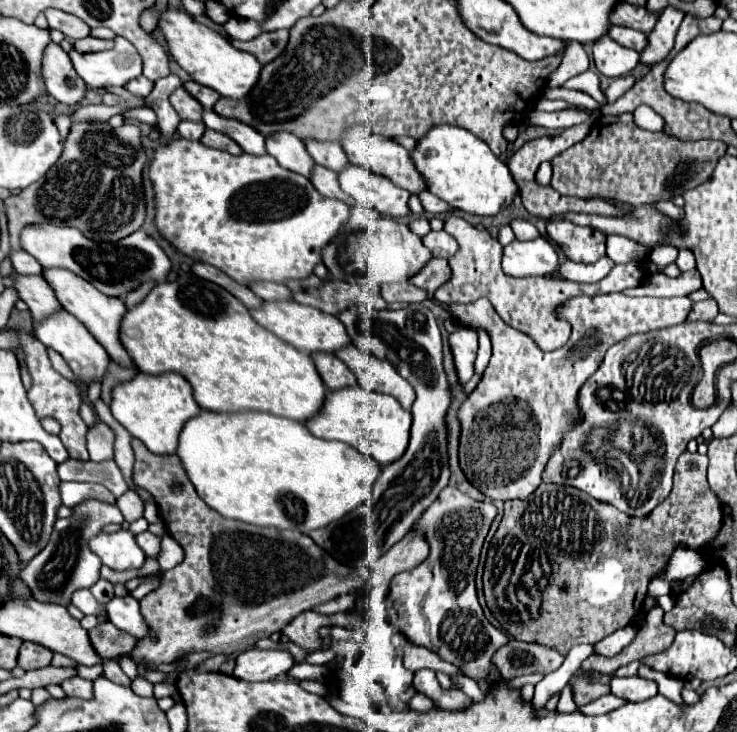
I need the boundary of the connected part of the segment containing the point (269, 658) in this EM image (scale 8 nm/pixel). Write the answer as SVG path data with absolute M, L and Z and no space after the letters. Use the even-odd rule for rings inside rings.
M250 648L238 656L234 676L246 682L266 682L288 672L292 666L294 658L290 652Z

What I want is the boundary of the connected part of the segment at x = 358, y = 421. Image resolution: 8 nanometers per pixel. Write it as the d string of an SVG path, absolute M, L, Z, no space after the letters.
M360 384L332 390L326 396L326 404L316 416L304 422L306 428L324 440L340 440L358 448L368 458L376 460L380 466L392 464L400 454L404 454L410 438L412 414L404 410L396 398L372 390L364 390Z

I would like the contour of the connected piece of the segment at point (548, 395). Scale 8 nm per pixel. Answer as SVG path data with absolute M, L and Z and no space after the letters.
M624 294L574 296L560 310L564 310L564 320L570 322L572 334L562 348L542 352L526 334L508 328L484 298L446 308L454 322L486 330L492 342L490 372L482 376L458 410L460 468L466 480L488 498L524 500L536 490L556 442L578 420L576 394L580 386L598 370L610 346L634 332L668 328L686 318L710 322L718 316L716 300L692 304L690 298L630 298Z

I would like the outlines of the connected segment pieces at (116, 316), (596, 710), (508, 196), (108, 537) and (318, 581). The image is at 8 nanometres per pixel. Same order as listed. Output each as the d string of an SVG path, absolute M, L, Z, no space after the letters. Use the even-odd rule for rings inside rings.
M44 268L42 276L54 290L62 308L66 308L70 314L74 314L90 330L90 334L104 346L104 350L108 352L110 358L116 358L116 362L120 362L124 366L134 366L132 360L128 358L128 352L122 348L122 344L118 340L120 322L126 314L126 306L120 298L110 298L106 294L100 294L100 290L96 290L90 282L86 282L84 278L78 278L74 272L64 270L64 268Z
M606 694L606 696L602 696L602 698L586 704L586 706L580 706L578 710L582 714L586 714L586 716L600 716L600 714L608 714L608 712L612 712L612 710L624 706L624 704L626 702L620 700L620 698L616 698L614 694Z
M452 124L432 126L426 136L416 142L410 158L416 170L422 174L428 192L462 212L494 216L504 210L518 194L518 186L512 180L508 166L492 154L484 140L480 140L466 128Z
M118 530L112 534L100 532L98 536L90 538L88 548L102 560L102 564L110 566L112 570L140 568L146 560L130 530Z
M132 438L132 450L136 456L132 474L134 484L154 496L168 534L186 552L182 564L164 572L162 586L140 600L140 612L148 626L148 634L138 642L136 650L132 652L134 660L138 662L140 676L148 672L146 664L150 662L170 664L192 652L214 652L230 656L234 652L246 650L254 646L260 638L268 638L272 632L280 632L300 612L366 586L366 568L342 566L340 572L340 564L326 550L316 546L316 542L312 542L312 538L306 534L300 534L296 530L250 526L246 522L220 516L196 494L176 454L152 454L136 438ZM176 484L180 486L180 492L174 490Z

